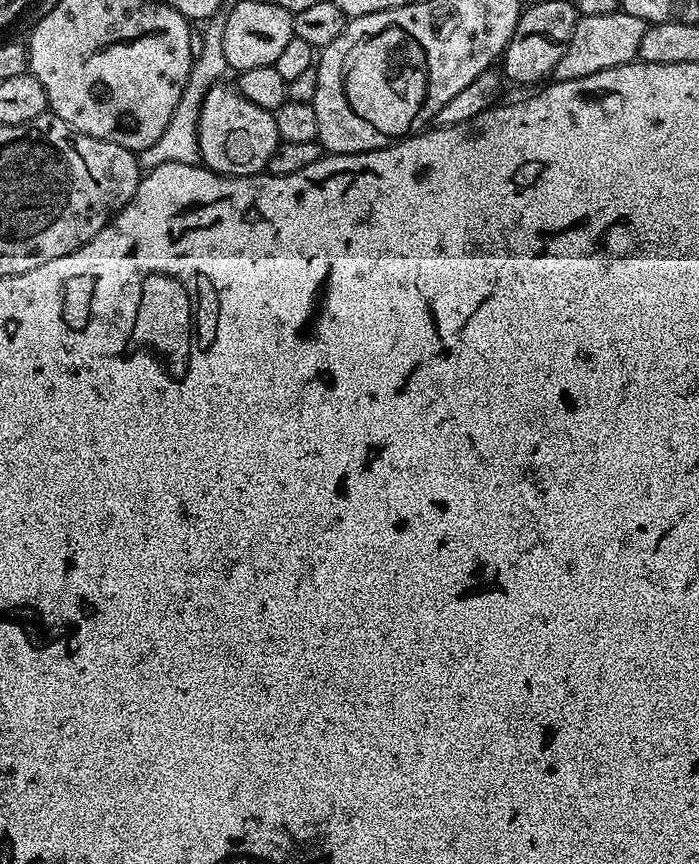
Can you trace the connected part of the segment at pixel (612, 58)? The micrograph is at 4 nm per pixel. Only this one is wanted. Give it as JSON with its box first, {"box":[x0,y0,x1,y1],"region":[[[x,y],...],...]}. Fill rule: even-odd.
{"box":[555,10,648,80],"region":[[[619,10],[614,14],[580,16],[576,22],[574,38],[570,38],[568,52],[556,67],[555,79],[577,80],[602,70],[610,70],[614,66],[633,63],[639,57],[642,34],[646,34],[648,25],[642,18],[633,18]]]}

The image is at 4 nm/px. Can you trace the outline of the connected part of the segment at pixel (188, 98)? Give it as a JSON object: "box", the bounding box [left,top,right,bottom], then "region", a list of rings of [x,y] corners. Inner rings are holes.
{"box":[139,14,230,169],"region":[[[217,14],[203,25],[204,45],[195,49],[192,58],[192,69],[186,82],[186,90],[182,90],[182,98],[178,98],[178,106],[174,106],[174,114],[170,114],[170,123],[162,130],[162,138],[154,142],[154,146],[146,146],[139,153],[141,169],[157,168],[166,162],[182,162],[183,164],[200,164],[198,150],[198,118],[202,110],[202,102],[213,86],[221,83],[230,69],[226,62],[226,50],[222,46],[222,34],[226,26],[226,15]]]}

